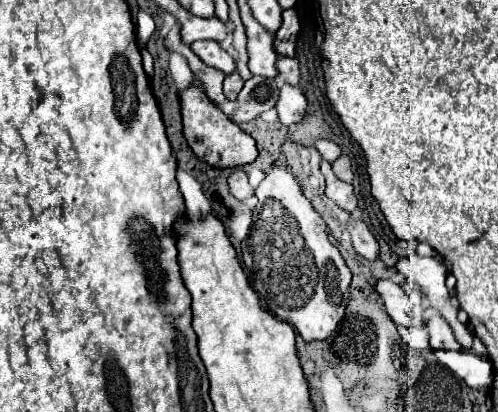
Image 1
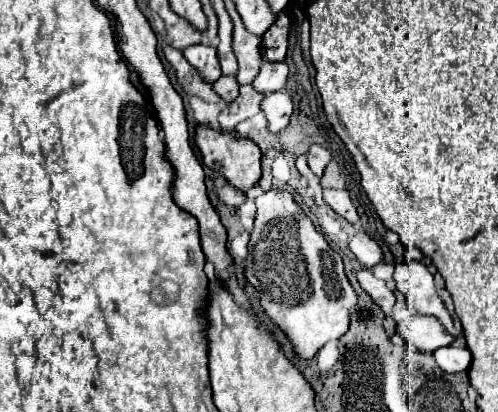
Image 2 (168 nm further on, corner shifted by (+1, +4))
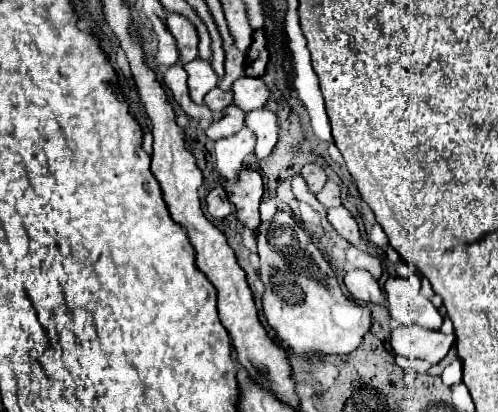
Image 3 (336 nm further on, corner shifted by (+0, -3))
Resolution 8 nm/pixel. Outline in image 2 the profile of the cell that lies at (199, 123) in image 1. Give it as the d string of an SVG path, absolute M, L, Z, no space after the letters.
M201 124L197 126L195 140L197 140L197 146L203 154L203 162L211 170L223 174L229 180L229 184L233 188L237 188L239 192L245 194L247 190L251 190L259 182L259 178L261 178L261 150L251 140L235 140L229 132L217 132L217 130L213 130L209 126L201 126Z

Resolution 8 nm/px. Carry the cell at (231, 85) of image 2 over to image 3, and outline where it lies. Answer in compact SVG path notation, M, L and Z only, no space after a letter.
M214 87L214 89L204 97L204 103L206 103L214 113L220 113L224 107L228 107L228 105L234 103L234 95L232 95L232 91L222 91L220 87Z

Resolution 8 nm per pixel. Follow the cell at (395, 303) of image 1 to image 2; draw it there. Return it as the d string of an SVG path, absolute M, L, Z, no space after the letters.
M361 268L359 272L355 272L355 278L359 282L359 286L373 298L373 302L385 312L389 314L393 304L395 304L395 294L387 288L387 284L379 278L373 276L373 272L369 268Z

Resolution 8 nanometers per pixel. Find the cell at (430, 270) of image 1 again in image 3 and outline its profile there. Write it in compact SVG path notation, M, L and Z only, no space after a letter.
M390 277L384 283L386 301L392 319L400 321L402 325L414 323L426 329L438 331L442 325L442 315L438 309L420 293L420 277Z

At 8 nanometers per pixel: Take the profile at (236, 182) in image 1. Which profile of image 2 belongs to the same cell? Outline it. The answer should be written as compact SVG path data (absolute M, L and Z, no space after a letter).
M217 176L215 178L215 192L217 192L219 200L225 202L225 204L229 204L229 206L235 206L237 208L237 206L241 206L245 202L245 194L235 192L235 188L229 186L223 176Z

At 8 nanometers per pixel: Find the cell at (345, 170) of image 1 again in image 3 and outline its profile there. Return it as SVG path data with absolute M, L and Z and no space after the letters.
M326 181L326 185L324 185L324 189L316 195L318 197L318 201L328 209L328 207L336 207L336 205L340 205L340 187L334 183L334 181Z

